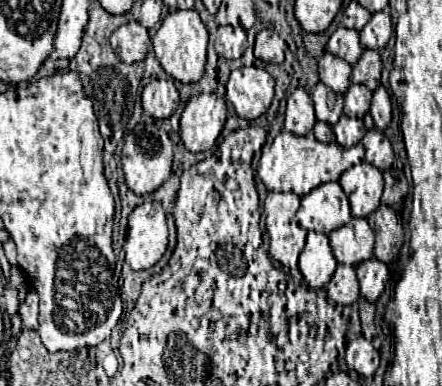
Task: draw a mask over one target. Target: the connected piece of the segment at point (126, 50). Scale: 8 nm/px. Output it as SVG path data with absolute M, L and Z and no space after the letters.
M130 21L118 27L118 31L114 31L114 35L110 37L110 43L122 63L128 63L128 65L138 63L148 53L148 45L150 45L148 29L142 27L138 21Z

